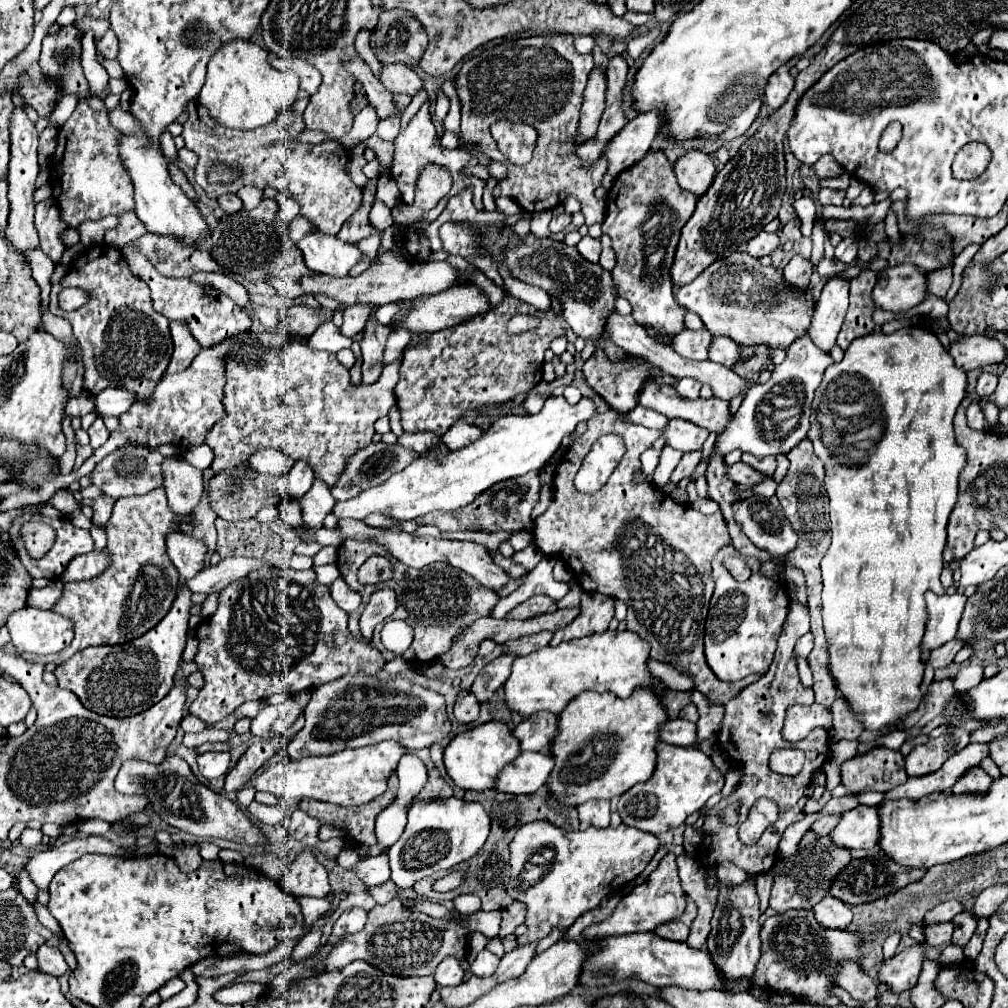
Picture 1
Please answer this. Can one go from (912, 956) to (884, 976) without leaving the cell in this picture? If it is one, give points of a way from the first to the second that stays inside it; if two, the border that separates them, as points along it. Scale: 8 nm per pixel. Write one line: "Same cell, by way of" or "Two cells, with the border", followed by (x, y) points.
Same cell, by way of (889, 978)

